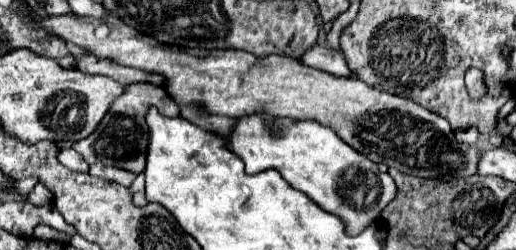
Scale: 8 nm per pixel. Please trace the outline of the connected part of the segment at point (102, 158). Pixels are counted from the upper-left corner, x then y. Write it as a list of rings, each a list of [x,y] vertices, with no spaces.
[[[138,82],[130,84],[124,94],[114,98],[110,110],[98,124],[98,128],[84,140],[74,142],[74,150],[88,162],[88,164],[104,164],[104,166],[118,166],[124,170],[130,170],[134,174],[140,174],[146,164],[146,122],[144,114],[148,106],[156,106],[166,116],[178,116],[180,108],[174,100],[168,98],[166,90],[162,86],[150,84],[150,82]]]

